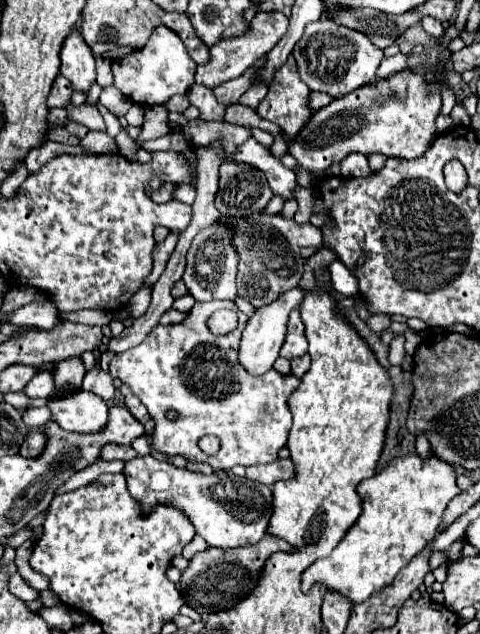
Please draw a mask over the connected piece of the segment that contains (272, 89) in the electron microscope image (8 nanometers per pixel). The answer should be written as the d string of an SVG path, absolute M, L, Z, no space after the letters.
M289 55L287 63L275 73L273 83L269 85L267 97L259 103L259 117L273 121L281 127L287 141L309 123L313 109L309 107L311 89L299 79L297 63Z

